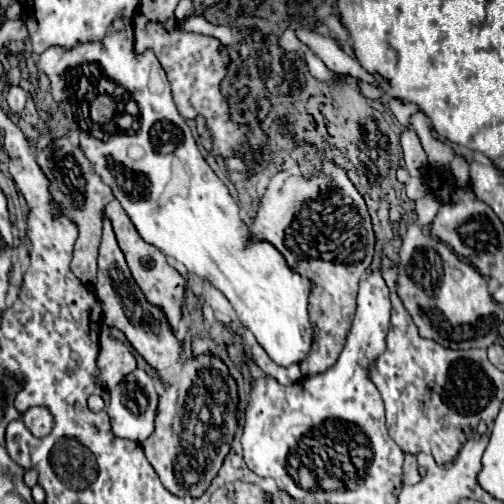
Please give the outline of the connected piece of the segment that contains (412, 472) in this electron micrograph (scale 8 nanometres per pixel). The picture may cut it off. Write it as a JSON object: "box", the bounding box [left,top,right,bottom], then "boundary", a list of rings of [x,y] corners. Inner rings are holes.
{"box":[403,456,421,484],"boundary":[[[405,456],[405,466],[403,466],[403,484],[417,484],[421,480],[419,474],[419,464],[415,456]],[[415,478],[415,480],[413,480]]]}

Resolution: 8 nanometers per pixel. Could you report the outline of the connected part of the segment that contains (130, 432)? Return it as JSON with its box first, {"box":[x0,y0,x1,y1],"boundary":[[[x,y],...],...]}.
{"box":[109,370,157,442],"boundary":[[[135,370],[131,372],[131,376],[125,376],[111,392],[111,404],[109,404],[109,418],[111,418],[111,428],[115,432],[115,436],[119,438],[129,438],[135,442],[143,442],[155,426],[155,416],[157,416],[157,390],[153,384],[153,378],[143,372],[143,370]]]}

